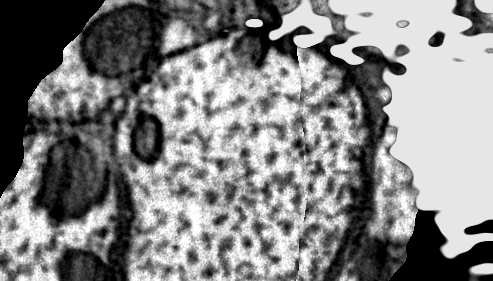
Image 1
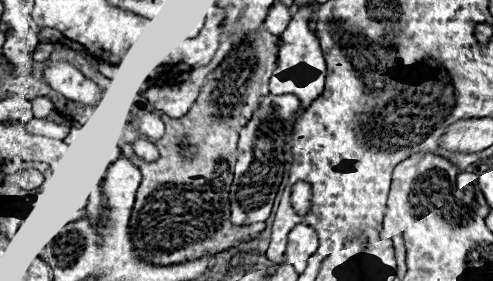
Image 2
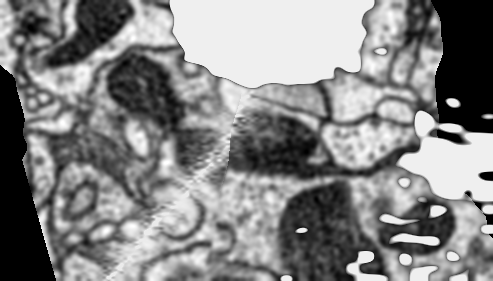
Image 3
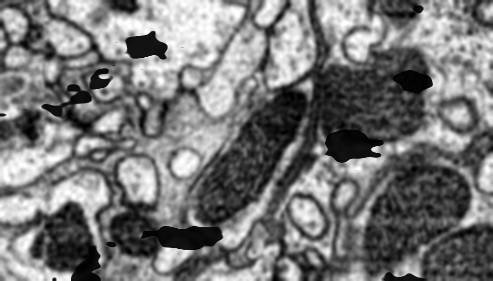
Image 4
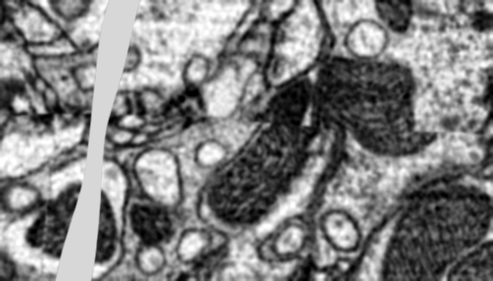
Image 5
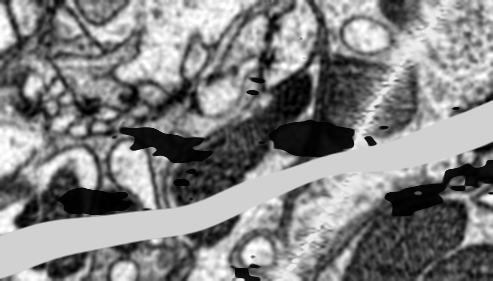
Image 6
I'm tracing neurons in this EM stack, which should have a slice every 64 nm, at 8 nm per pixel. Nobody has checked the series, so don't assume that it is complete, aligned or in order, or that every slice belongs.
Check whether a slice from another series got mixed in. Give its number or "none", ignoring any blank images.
1

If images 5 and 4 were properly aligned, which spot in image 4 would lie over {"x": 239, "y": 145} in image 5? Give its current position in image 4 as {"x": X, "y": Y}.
{"x": 211, "y": 152}

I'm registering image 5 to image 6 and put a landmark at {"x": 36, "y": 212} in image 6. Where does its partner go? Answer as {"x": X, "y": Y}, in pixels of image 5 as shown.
{"x": 42, "y": 221}

